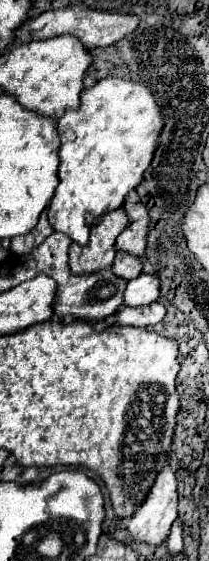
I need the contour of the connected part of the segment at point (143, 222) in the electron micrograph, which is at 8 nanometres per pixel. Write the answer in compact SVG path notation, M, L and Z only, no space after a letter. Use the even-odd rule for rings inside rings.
M125 203L123 209L129 217L129 225L117 237L117 251L125 251L125 253L133 253L141 257L147 247L147 233L149 233L151 217L143 203L135 203L135 205Z

